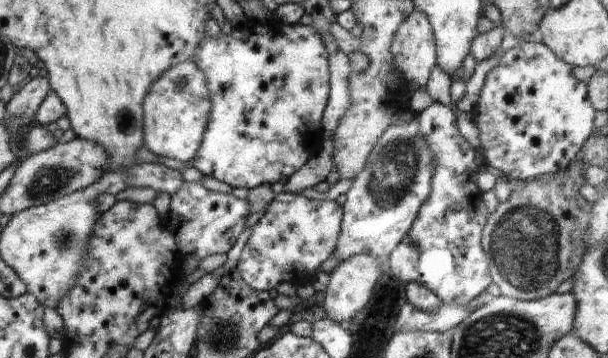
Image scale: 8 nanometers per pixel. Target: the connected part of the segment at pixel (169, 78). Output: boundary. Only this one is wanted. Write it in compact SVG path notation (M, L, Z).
M189 60L171 64L169 70L161 74L153 84L145 101L143 101L143 146L148 148L157 156L167 156L167 158L177 158L190 165L201 146L203 132L207 128L211 110L211 94L207 88L207 80L203 72L197 68L197 64Z

